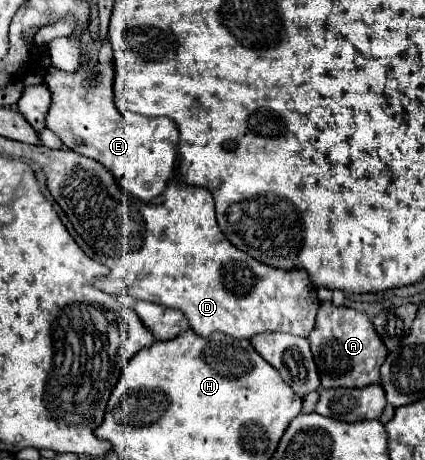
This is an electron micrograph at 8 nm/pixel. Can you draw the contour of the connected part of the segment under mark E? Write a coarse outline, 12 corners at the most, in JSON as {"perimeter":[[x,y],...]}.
{"perimeter":[[112,65],[50,67],[46,127],[146,203],[176,169],[178,127],[126,119]]}

